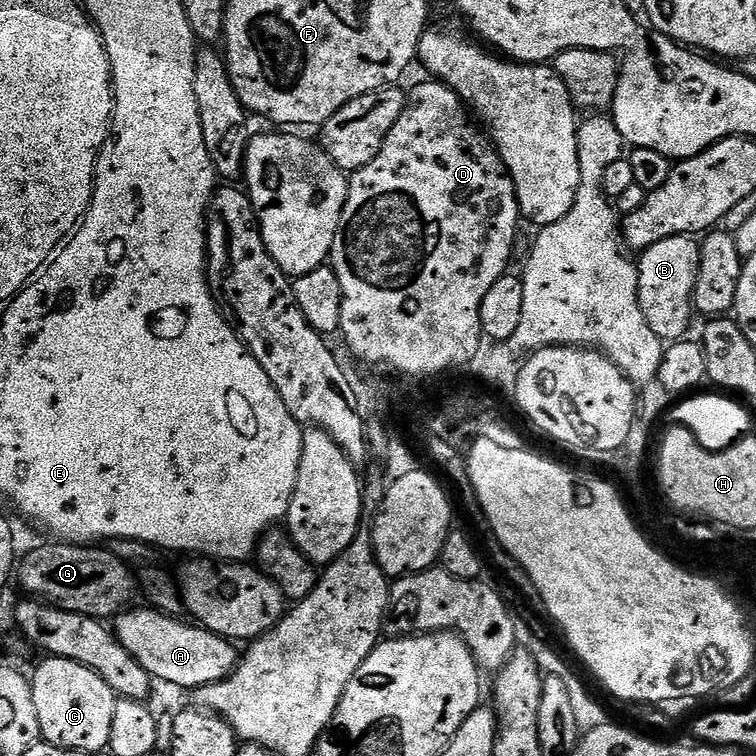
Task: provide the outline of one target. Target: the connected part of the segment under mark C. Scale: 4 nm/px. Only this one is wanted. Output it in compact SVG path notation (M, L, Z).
M48 656L36 668L36 673L31 673L32 693L34 694L34 710L38 710L38 726L40 727L40 735L43 743L52 744L56 748L65 748L66 750L78 750L82 754L88 752L104 752L110 742L110 726L114 726L114 706L117 702L117 695L110 690L110 686L106 686L106 682L102 682L102 678L94 670L90 670L86 666L82 666L73 660L67 660L61 656Z

